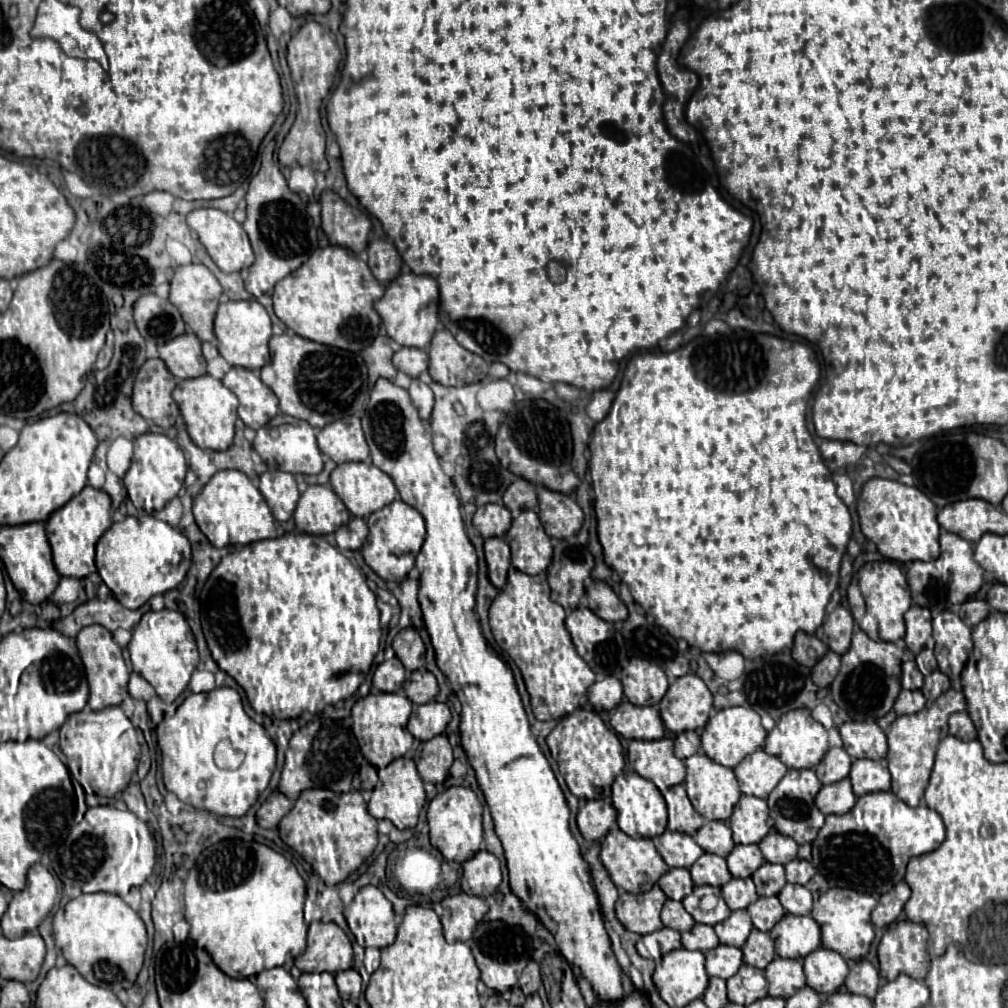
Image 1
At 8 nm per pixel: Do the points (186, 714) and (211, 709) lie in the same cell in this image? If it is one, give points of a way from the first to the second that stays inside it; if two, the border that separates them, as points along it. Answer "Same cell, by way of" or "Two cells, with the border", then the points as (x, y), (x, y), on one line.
Same cell, by way of (199, 717)

